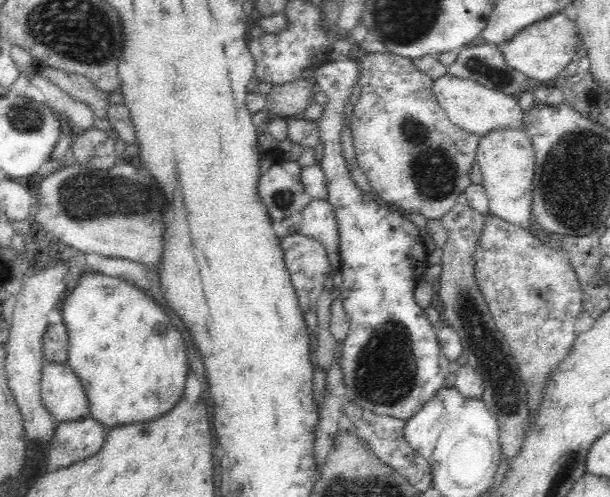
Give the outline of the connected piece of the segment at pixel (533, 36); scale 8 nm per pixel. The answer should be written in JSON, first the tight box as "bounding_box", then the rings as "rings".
{"bounding_box":[499,12,578,82],"rings":[[[562,12],[523,28],[510,40],[502,43],[499,49],[503,52],[509,68],[524,74],[528,79],[552,82],[562,75],[562,71],[572,63],[572,60],[576,59],[578,36],[575,22]]]}

